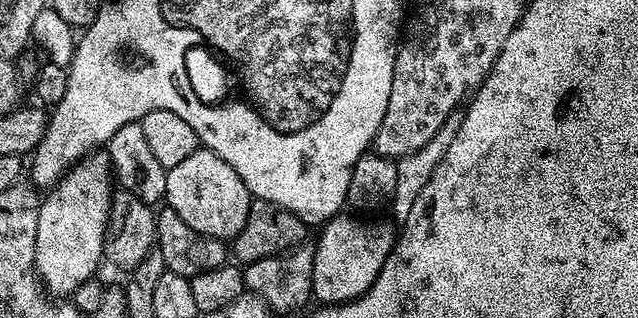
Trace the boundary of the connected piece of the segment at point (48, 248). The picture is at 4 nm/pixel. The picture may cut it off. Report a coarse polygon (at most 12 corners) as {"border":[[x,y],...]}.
{"border":[[106,153],[76,162],[39,204],[35,270],[74,295],[105,258]]}

